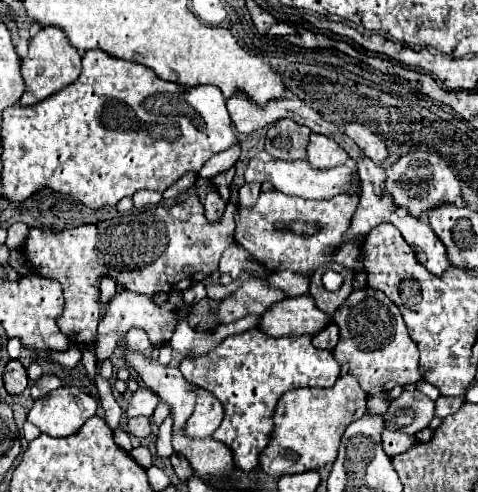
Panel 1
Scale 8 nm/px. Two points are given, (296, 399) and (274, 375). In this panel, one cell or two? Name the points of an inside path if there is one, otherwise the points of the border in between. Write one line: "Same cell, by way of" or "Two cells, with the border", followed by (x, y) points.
Two cells, with the border (258, 467), (260, 452), (268, 444), (270, 434), (272, 433), (273, 415), (278, 400), (285, 393), (296, 388), (331, 388), (343, 373)

